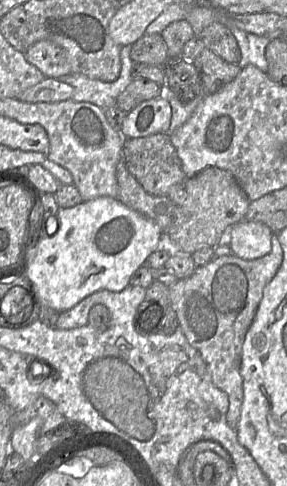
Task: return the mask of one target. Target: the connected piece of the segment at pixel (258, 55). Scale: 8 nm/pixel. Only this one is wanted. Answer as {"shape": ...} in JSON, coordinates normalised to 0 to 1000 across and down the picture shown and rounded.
{"shape":[[[805,58],[801,64],[836,101],[840,121],[829,132],[836,142],[861,134],[882,134],[927,150],[934,134],[923,121],[923,101],[941,78],[864,68],[826,58]]]}

